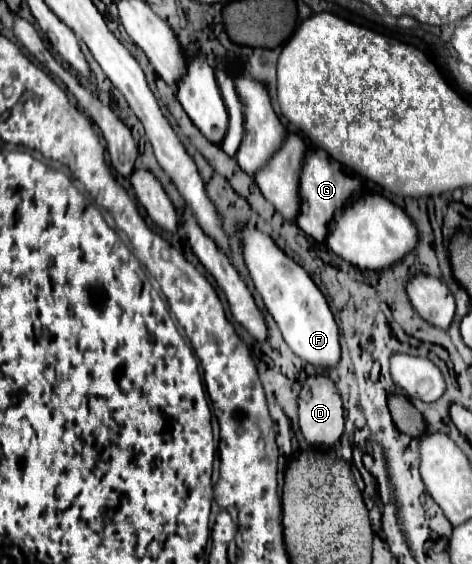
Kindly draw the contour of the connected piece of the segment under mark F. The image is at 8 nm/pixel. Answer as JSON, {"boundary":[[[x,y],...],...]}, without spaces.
{"boundary":[[[245,226],[241,232],[243,238],[243,256],[253,278],[257,292],[261,294],[267,312],[275,318],[285,342],[289,348],[317,368],[337,368],[341,360],[341,344],[339,344],[339,328],[333,320],[331,308],[323,296],[323,292],[315,286],[309,274],[295,260],[283,254],[281,248],[263,232]]]}

